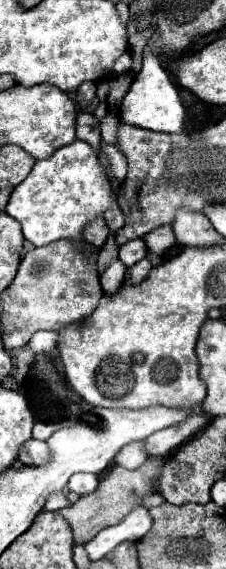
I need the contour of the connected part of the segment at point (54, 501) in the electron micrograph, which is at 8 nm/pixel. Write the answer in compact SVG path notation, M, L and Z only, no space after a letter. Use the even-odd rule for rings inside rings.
M59 490L57 494L51 494L51 496L49 496L49 502L45 504L45 508L47 508L47 510L61 510L61 508L65 508L67 504L71 504L71 502L67 500L67 494L69 494L67 490Z

